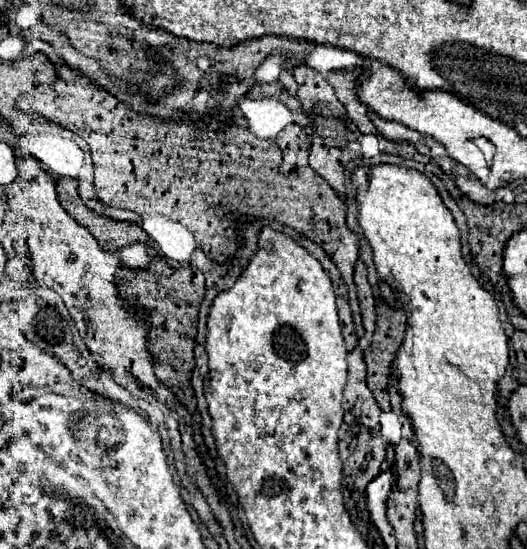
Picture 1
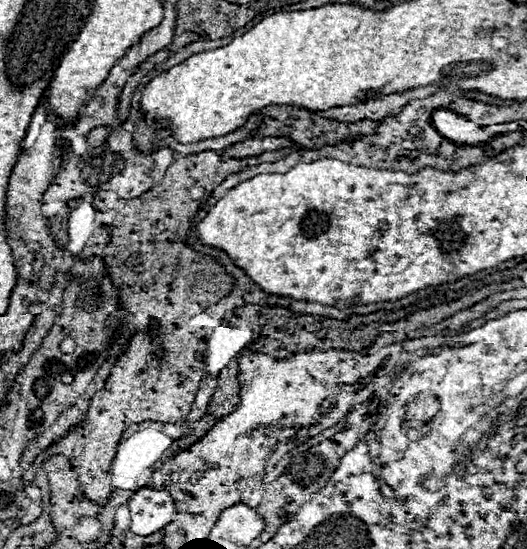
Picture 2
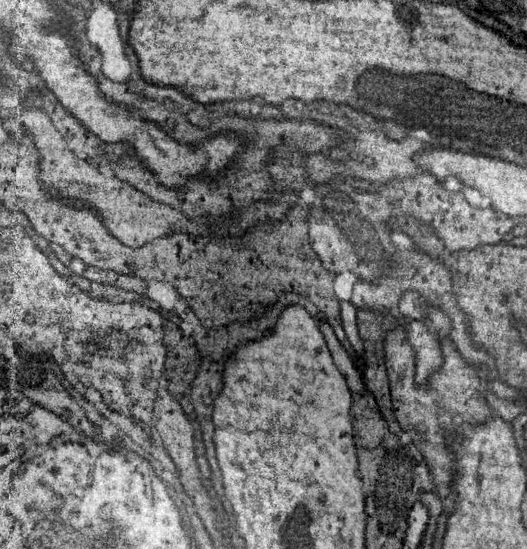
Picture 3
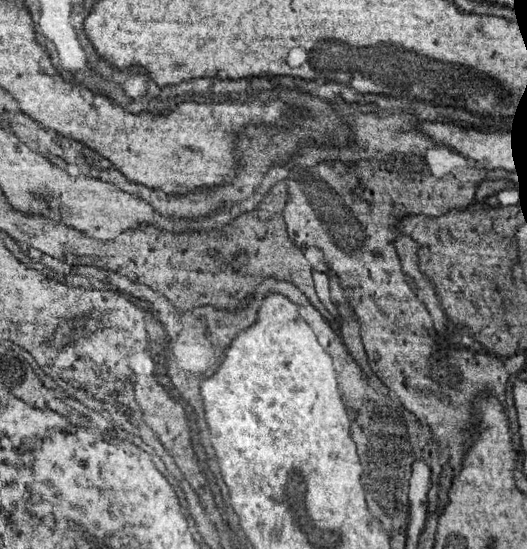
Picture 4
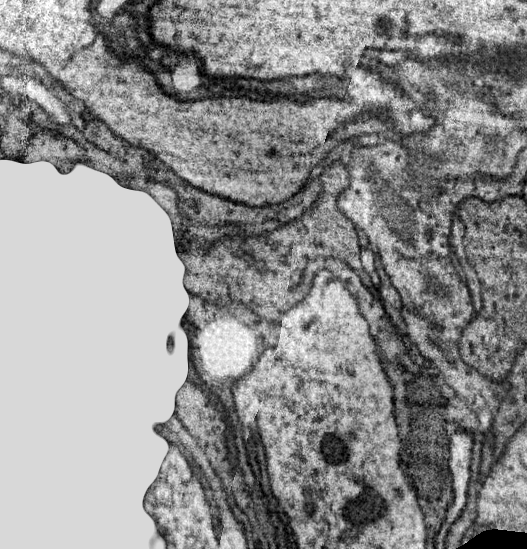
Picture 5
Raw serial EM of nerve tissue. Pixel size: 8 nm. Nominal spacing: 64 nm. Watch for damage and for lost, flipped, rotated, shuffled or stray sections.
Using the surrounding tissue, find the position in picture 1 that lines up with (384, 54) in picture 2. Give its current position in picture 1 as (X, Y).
(462, 410)

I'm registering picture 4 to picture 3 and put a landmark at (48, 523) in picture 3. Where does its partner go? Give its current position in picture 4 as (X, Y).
(44, 521)

